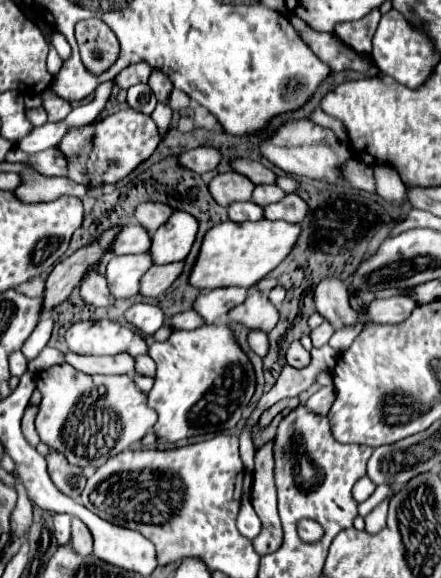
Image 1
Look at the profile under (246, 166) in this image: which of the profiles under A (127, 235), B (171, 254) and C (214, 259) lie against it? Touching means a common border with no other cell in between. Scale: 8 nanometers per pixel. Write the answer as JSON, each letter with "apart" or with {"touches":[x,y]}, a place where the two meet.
{"A":"apart","B":"apart","C":"apart"}

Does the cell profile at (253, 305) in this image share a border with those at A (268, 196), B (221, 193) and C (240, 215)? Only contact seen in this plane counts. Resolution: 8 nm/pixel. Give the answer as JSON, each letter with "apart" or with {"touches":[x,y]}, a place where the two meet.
{"A":"apart","B":"apart","C":"apart"}

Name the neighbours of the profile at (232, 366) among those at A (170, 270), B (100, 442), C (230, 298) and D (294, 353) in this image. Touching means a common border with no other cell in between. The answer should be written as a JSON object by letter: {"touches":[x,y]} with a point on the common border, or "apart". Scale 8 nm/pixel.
{"A":"apart","B":{"touches":[153,409]},"C":{"touches":[215,322]},"D":"apart"}

